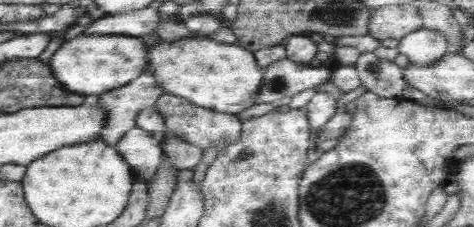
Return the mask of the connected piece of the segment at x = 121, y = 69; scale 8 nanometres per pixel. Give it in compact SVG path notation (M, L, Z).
M80 34L63 42L48 61L47 67L63 90L92 99L139 77L145 66L145 56L142 55L144 47L138 38Z

